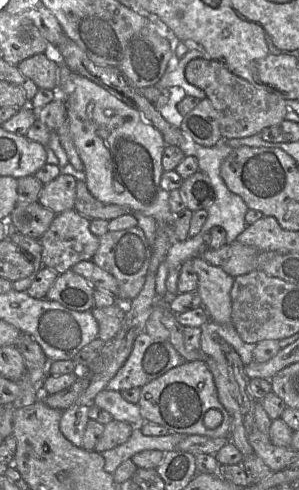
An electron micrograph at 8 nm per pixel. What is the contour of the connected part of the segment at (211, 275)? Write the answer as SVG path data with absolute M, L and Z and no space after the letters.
M200 256L191 261L198 274L196 292L201 297L201 307L207 311L212 321L222 325L231 325L231 289L234 277L221 267L206 262Z

